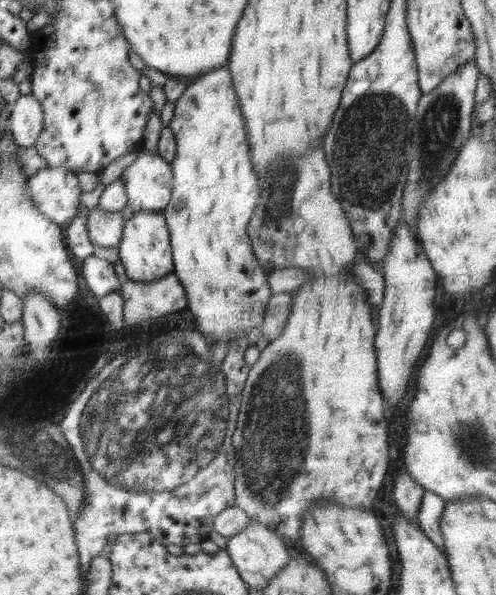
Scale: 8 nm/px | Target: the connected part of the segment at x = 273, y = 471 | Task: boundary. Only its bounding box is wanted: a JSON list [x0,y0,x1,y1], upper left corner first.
[231,140,389,542]

